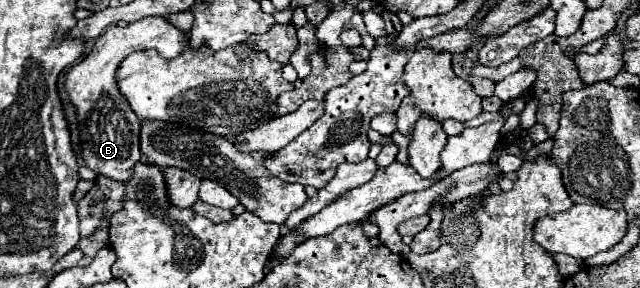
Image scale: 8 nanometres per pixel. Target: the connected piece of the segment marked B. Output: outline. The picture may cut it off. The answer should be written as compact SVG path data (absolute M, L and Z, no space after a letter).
M144 17L118 31L110 27L96 39L92 51L68 71L66 91L70 95L70 101L76 105L80 121L80 157L98 175L106 175L110 179L126 183L126 179L134 175L134 163L138 163L142 157L138 143L140 119L134 115L134 111L130 111L130 103L122 99L122 93L116 85L116 71L122 59L126 59L126 55L134 51L144 49L156 49L162 57L174 59L184 51L184 47L188 45L186 41L186 33L172 27L164 17Z

